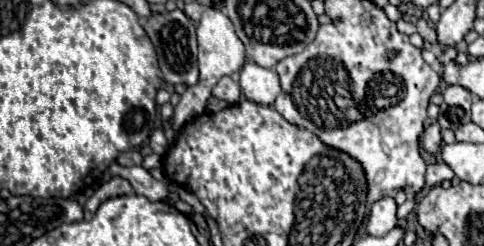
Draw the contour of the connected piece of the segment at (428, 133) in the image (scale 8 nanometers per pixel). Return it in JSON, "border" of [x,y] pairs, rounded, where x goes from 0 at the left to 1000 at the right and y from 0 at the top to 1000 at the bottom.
{"border":[[[897,492],[893,508],[880,516],[880,533],[872,541],[872,589],[884,622],[901,622],[909,606],[909,581],[913,581],[913,549],[909,549],[909,508],[905,492]]]}

